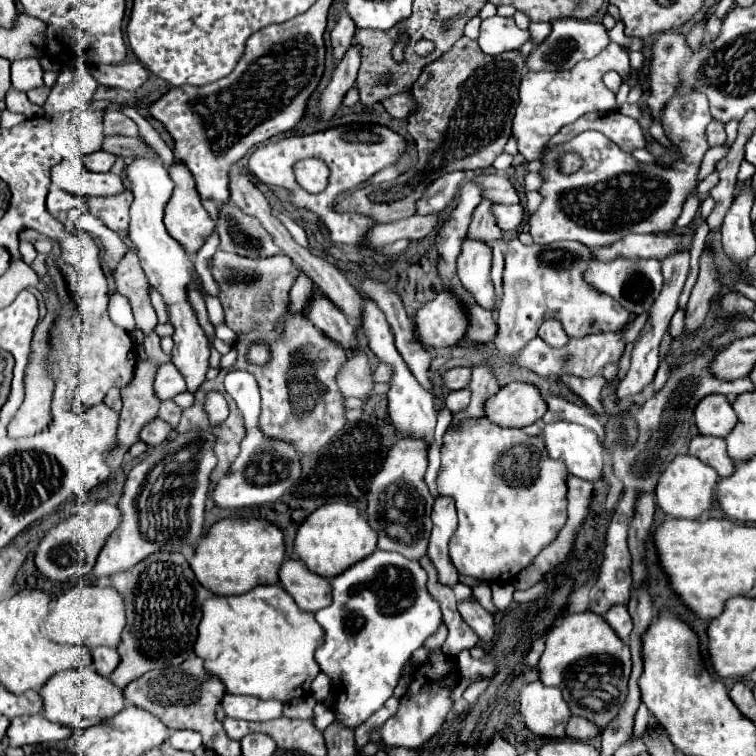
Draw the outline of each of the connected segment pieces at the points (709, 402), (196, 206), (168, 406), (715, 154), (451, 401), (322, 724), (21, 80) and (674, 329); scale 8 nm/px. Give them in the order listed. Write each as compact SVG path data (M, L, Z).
M707 395L695 407L695 425L699 433L725 437L737 423L737 415L725 395Z
M173 159L169 175L175 181L175 191L173 191L173 195L171 195L171 199L167 201L167 207L165 207L165 227L167 227L169 235L173 239L177 239L189 255L195 255L197 249L207 239L207 235L213 231L215 223L209 219L205 207L201 205L201 197L195 189L195 181L193 181L191 173L187 171L187 167L179 159Z
M163 401L161 407L159 407L159 417L163 421L167 421L173 429L177 429L179 419L181 419L181 409L173 401Z
M724 144L707 150L699 170L698 184L715 170L716 164L727 155L728 151Z
M461 389L461 391L451 391L445 399L445 407L451 411L451 413L459 413L463 409L467 409L467 403L471 401L471 393L467 389Z
M317 703L317 707L315 707L315 715L313 715L313 725L317 727L317 729L325 729L331 721L335 719L335 713L333 713L333 709L329 709L329 707L325 707L323 703Z
M23 59L11 65L11 85L17 91L29 91L43 85L43 69L39 59Z
M675 311L675 315L673 315L673 319L671 319L671 323L669 323L669 335L673 337L673 339L677 339L681 333L683 333L683 329L685 329L685 311Z

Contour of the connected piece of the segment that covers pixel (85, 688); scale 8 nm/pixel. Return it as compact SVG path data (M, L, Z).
M81 667L71 671L61 671L59 675L47 679L47 683L39 689L39 695L43 699L43 711L41 715L63 723L71 729L87 729L97 723L101 723L107 717L113 717L125 707L123 691L115 687L109 679L95 673L93 667Z

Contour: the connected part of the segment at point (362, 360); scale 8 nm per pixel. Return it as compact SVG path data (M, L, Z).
M363 351L351 353L351 357L337 375L337 385L345 397L359 397L363 401L369 399L375 381L371 379L371 367Z

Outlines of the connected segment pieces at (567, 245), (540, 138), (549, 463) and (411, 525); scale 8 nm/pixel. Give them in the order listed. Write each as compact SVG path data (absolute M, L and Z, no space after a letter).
M519 239L509 241L505 249L503 303L497 311L499 331L495 349L499 357L519 355L519 351L537 337L537 329L545 319L559 319L569 337L617 331L627 323L631 317L627 309L585 283L585 273L591 263L595 263L595 259L591 259L591 249L583 243L559 241L549 245L521 245Z
M609 43L597 57L589 61L580 61L569 71L529 71L521 79L519 87L519 105L513 119L513 135L519 143L519 153L527 159L539 159L545 143L565 125L575 123L581 115L591 111L615 111L617 101L615 93L611 93L603 81L601 75L608 71L617 71L623 80L632 76L632 69L627 51L617 45Z
M489 419L451 425L443 435L437 489L445 497L449 495L457 507L459 527L451 537L449 555L459 573L473 579L511 583L525 567L529 567L543 547L555 541L567 521L567 475L563 461L547 455L539 435L527 435L523 429L503 429L489 423Z
M399 439L389 451L381 471L375 475L367 501L367 521L371 529L377 531L377 549L397 551L407 559L419 561L427 553L427 543L431 535L431 507L433 497L425 485L427 469L427 449L417 439Z

